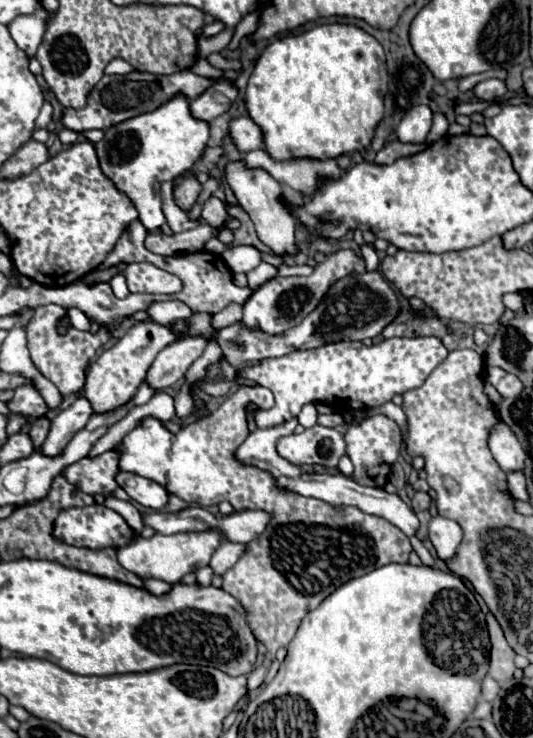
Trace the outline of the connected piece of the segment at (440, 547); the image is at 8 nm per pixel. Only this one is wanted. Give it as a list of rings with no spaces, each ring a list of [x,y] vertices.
[[[433,516],[429,520],[429,538],[437,550],[437,556],[441,560],[449,560],[455,556],[457,546],[461,544],[463,530],[455,520],[449,520],[443,516]]]

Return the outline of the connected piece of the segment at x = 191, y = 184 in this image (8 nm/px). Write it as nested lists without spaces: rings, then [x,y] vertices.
[[[185,178],[181,184],[175,186],[173,190],[173,198],[175,198],[175,204],[181,208],[181,210],[189,210],[197,196],[201,192],[201,184],[195,180],[195,178]]]

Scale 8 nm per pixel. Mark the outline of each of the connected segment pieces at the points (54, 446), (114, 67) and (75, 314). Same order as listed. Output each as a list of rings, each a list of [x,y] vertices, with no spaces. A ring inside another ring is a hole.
[[[77,398],[69,408],[61,410],[53,418],[51,430],[39,452],[43,452],[43,456],[59,456],[59,452],[63,452],[63,448],[69,444],[71,436],[75,436],[75,432],[87,424],[91,414],[91,404],[85,398]]]
[[[115,58],[115,60],[111,60],[109,64],[107,64],[107,68],[105,68],[105,74],[127,74],[127,72],[131,72],[133,68],[123,60],[123,58]]]
[[[69,308],[69,310],[67,310],[67,314],[69,314],[71,324],[73,324],[75,328],[79,328],[79,330],[89,330],[89,328],[91,328],[89,318],[87,318],[81,310],[77,310],[77,308]]]

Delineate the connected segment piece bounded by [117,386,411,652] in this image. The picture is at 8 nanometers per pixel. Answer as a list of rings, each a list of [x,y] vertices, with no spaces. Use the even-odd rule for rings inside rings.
[[[263,386],[239,388],[215,412],[183,426],[177,434],[171,434],[163,426],[161,420],[145,418],[141,426],[137,426],[131,434],[127,434],[119,442],[117,450],[121,452],[121,460],[119,460],[121,470],[159,482],[171,494],[179,496],[185,502],[195,502],[205,508],[205,506],[227,500],[237,512],[263,510],[271,514],[271,520],[267,528],[263,530],[263,536],[259,536],[259,540],[251,540],[249,544],[245,544],[247,552],[235,564],[235,568],[229,568],[225,572],[221,588],[229,592],[231,596],[235,596],[235,600],[239,600],[239,604],[245,610],[247,624],[251,624],[251,632],[255,632],[257,642],[263,642],[267,646],[267,652],[277,652],[279,648],[287,646],[293,640],[303,616],[309,610],[317,608],[331,592],[335,592],[335,588],[339,588],[343,582],[351,578],[371,572],[373,568],[379,568],[391,562],[405,564],[411,552],[411,544],[409,544],[409,538],[399,528],[395,528],[393,524],[389,524],[387,520],[379,516],[359,512],[359,508],[333,506],[323,500],[305,498],[295,492],[287,492],[275,484],[269,472],[263,472],[261,468],[247,466],[235,460],[235,448],[239,448],[239,444],[243,444],[243,440],[249,436],[245,408],[251,402],[255,402],[255,405],[260,408],[271,408],[275,404],[273,393]]]

